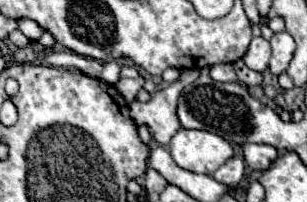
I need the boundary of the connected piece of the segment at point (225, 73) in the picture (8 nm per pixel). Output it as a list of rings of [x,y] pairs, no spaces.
[[[229,62],[211,66],[211,78],[217,80],[217,82],[237,82],[235,70],[233,70],[233,66]]]

